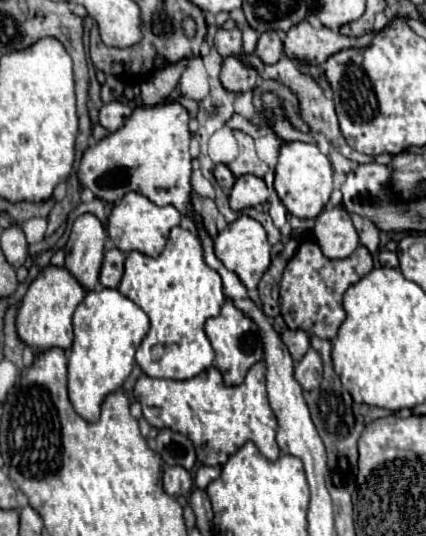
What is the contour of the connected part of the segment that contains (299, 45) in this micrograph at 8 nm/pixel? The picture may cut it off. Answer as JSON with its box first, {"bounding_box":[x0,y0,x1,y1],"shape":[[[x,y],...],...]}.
{"bounding_box":[284,21,358,65],"shape":[[[300,21],[298,25],[294,25],[284,39],[286,57],[316,65],[324,63],[330,55],[348,47],[358,47],[358,39],[346,37],[326,27],[314,29],[308,21]]]}

